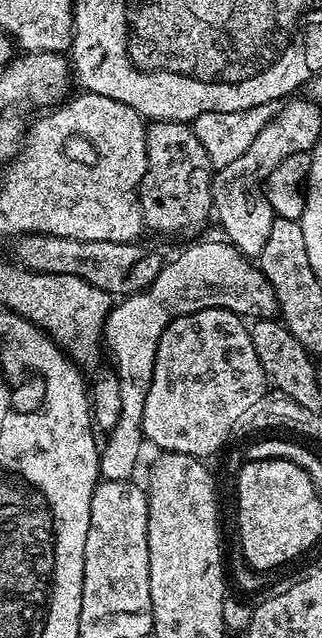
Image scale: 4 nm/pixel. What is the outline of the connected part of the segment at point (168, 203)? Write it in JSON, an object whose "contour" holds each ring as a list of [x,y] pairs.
{"contour":[[[154,120],[145,133],[145,145],[145,173],[141,179],[141,189],[137,192],[145,228],[181,232],[184,228],[199,227],[213,207],[211,165],[208,154],[203,150],[203,142],[199,142],[188,123]]]}

